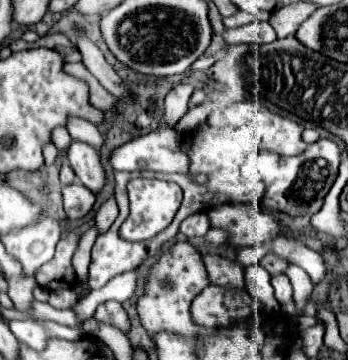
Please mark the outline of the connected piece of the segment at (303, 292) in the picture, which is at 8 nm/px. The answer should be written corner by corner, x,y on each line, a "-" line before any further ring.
289,266
285,270
285,274
289,276
291,280
291,286
293,286
293,299
297,308
297,315
301,316
304,313
305,306
312,297
313,283
309,275
299,268
299,266

